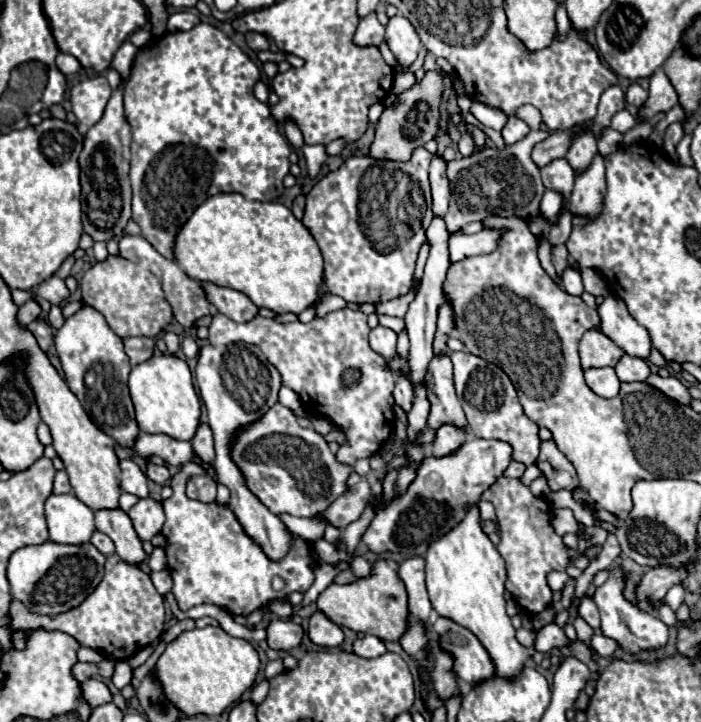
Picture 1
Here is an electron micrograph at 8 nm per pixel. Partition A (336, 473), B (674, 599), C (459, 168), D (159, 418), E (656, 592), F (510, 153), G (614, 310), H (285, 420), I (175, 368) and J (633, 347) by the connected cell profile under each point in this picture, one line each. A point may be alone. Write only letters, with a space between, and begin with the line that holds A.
A H
B
C F
D I
E
G J

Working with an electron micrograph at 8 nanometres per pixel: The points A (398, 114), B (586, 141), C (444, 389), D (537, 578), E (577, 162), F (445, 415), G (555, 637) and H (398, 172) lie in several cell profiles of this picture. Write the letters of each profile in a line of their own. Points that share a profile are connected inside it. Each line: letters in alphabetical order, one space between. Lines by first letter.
A
B E
C F
D
G
H

